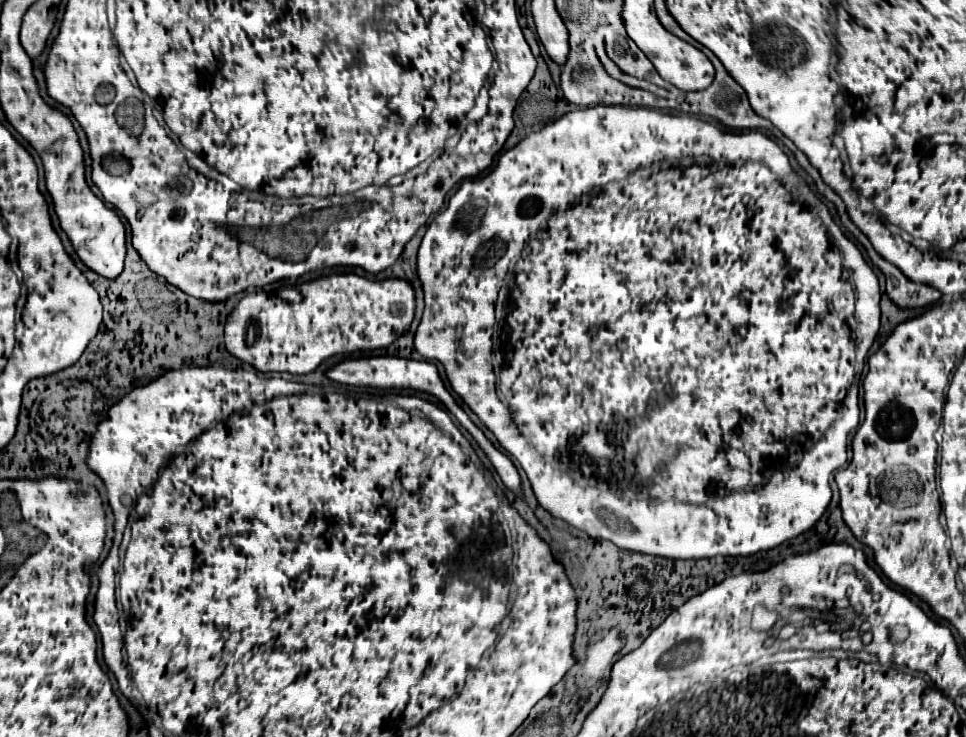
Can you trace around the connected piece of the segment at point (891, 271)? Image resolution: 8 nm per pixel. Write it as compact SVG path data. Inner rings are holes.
M863 235L863 239L859 243L865 247L871 263L877 265L885 273L885 277L887 277L887 297L891 297L893 303L899 309L929 307L929 305L935 305L941 299L941 293L937 289L905 279L905 275L895 265L889 265L881 255L877 255L873 251L873 247L871 247L871 243L869 243L869 239L865 235Z

